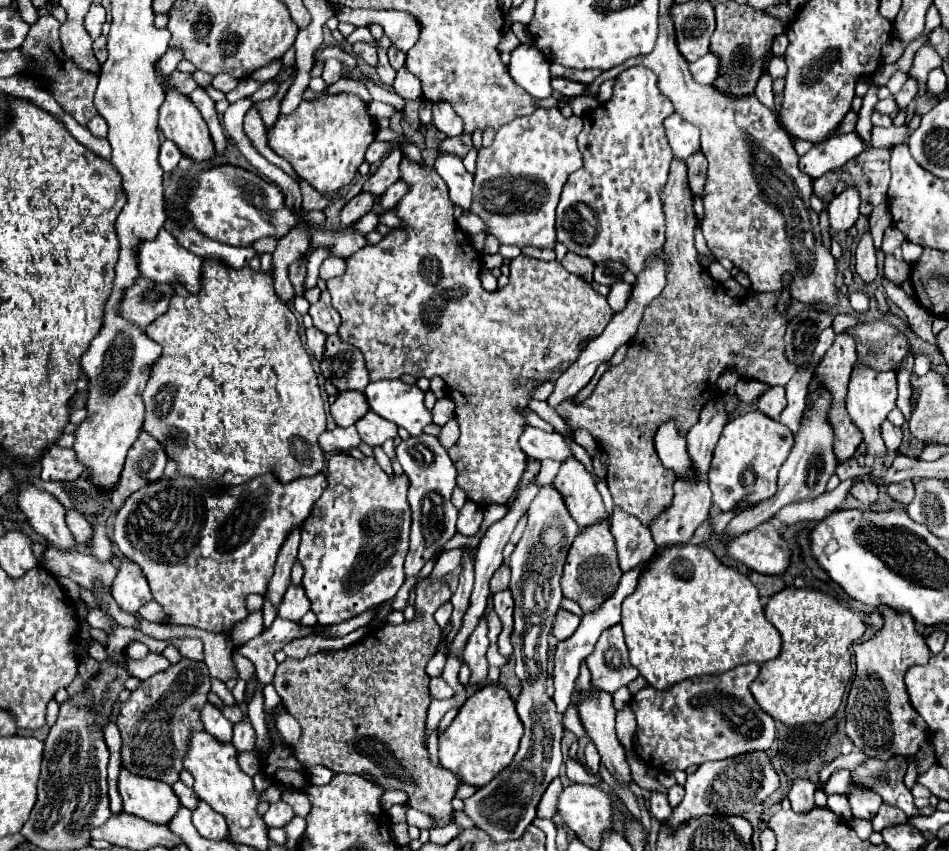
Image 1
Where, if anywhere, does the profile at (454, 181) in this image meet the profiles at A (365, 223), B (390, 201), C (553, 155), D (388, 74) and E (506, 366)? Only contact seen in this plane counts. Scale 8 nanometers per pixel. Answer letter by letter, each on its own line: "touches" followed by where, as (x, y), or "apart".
A: apart
B: apart
C: touches (472, 193)
D: apart
E: touches (446, 184)

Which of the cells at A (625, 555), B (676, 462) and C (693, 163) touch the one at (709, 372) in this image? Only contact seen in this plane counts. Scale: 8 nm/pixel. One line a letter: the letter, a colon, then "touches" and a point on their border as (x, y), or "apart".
A: touches (632, 515)
B: touches (655, 448)
C: touches (687, 178)

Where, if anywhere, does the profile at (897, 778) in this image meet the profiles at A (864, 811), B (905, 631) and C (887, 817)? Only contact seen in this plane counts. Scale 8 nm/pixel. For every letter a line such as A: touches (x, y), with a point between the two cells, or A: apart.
A: touches (870, 788)
B: touches (890, 757)
C: touches (896, 807)

